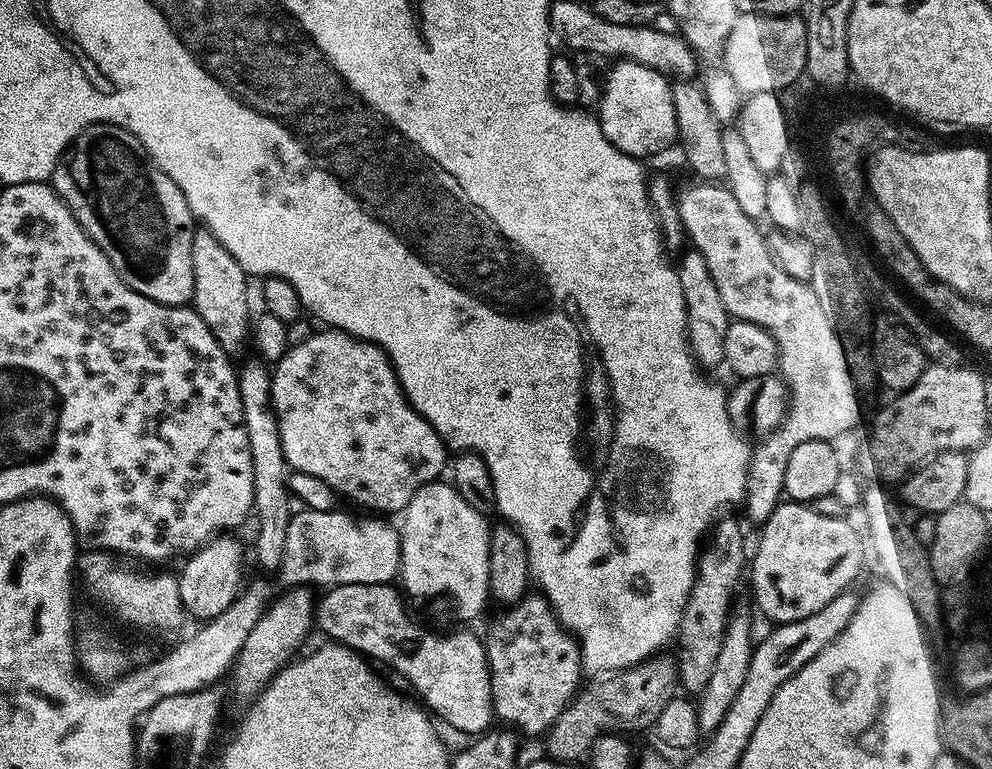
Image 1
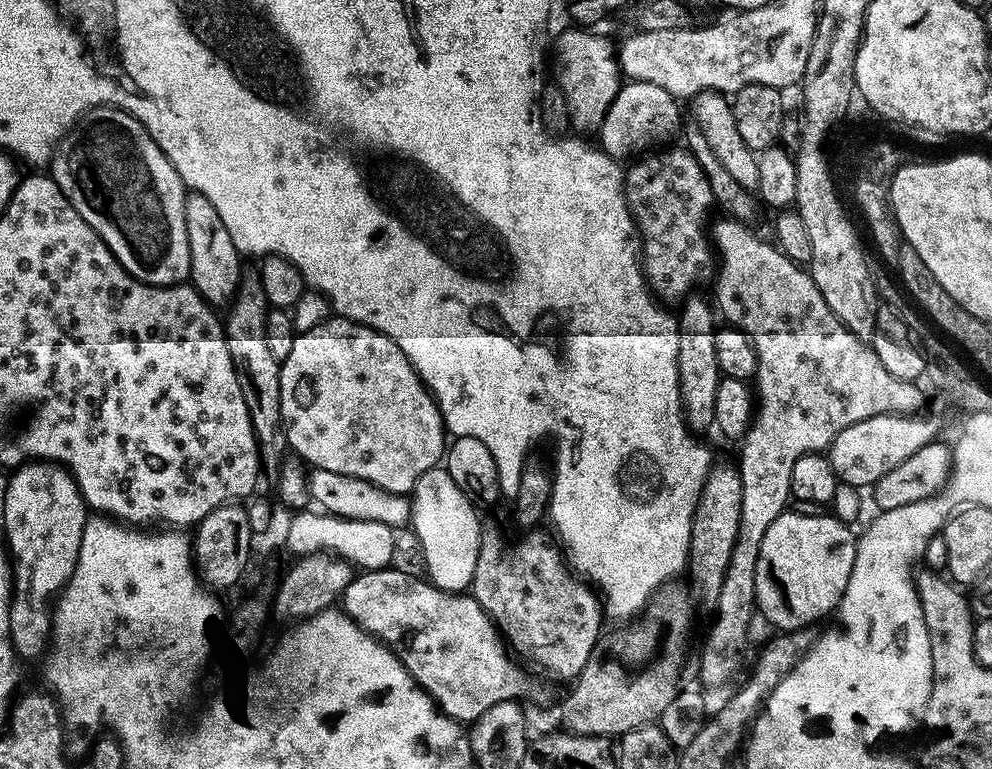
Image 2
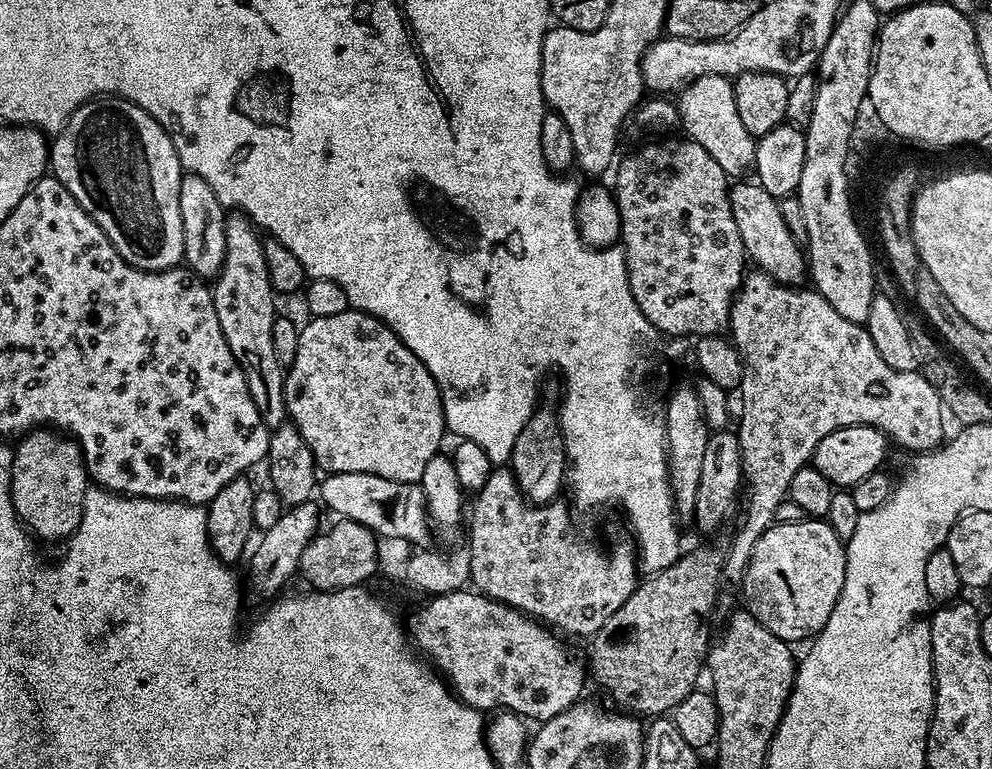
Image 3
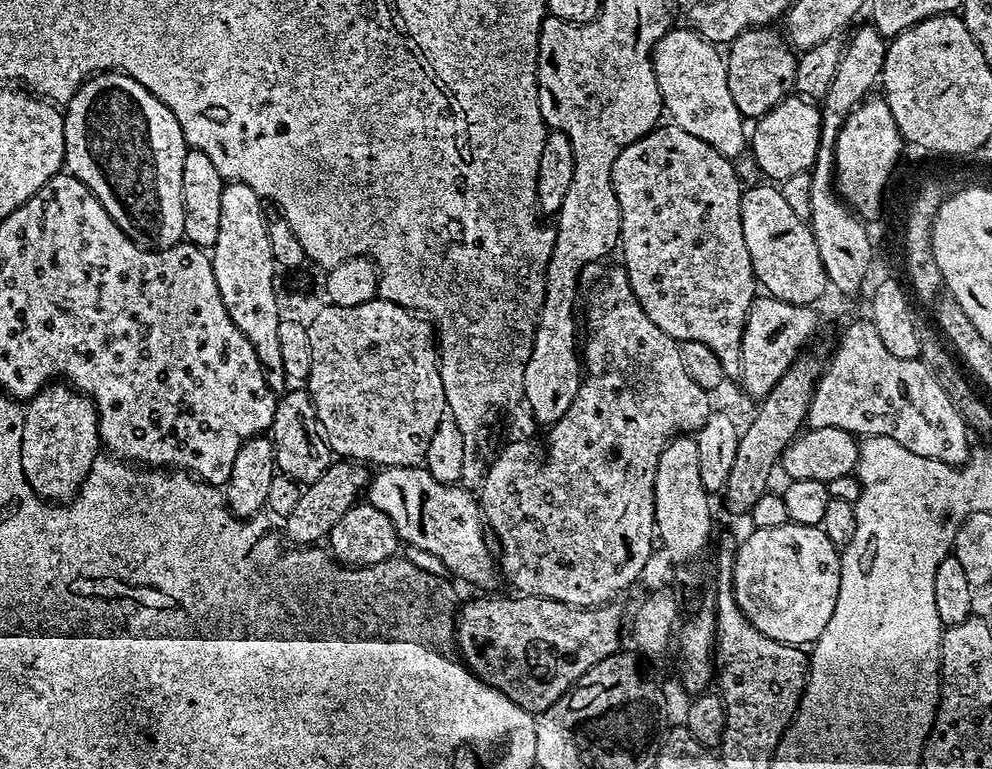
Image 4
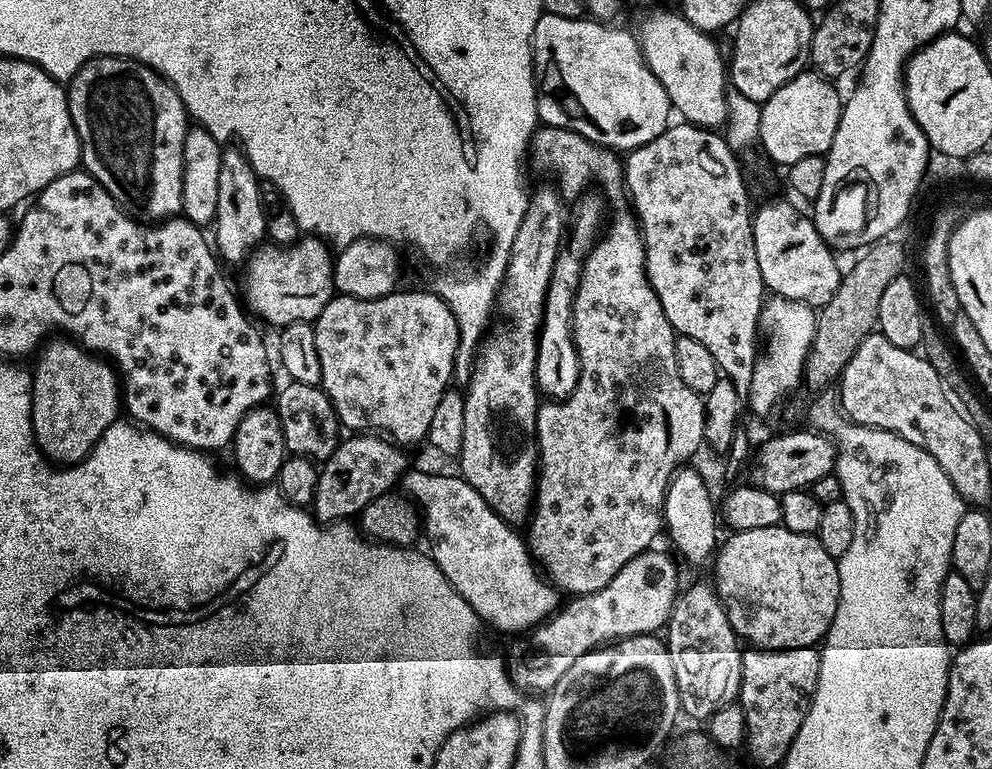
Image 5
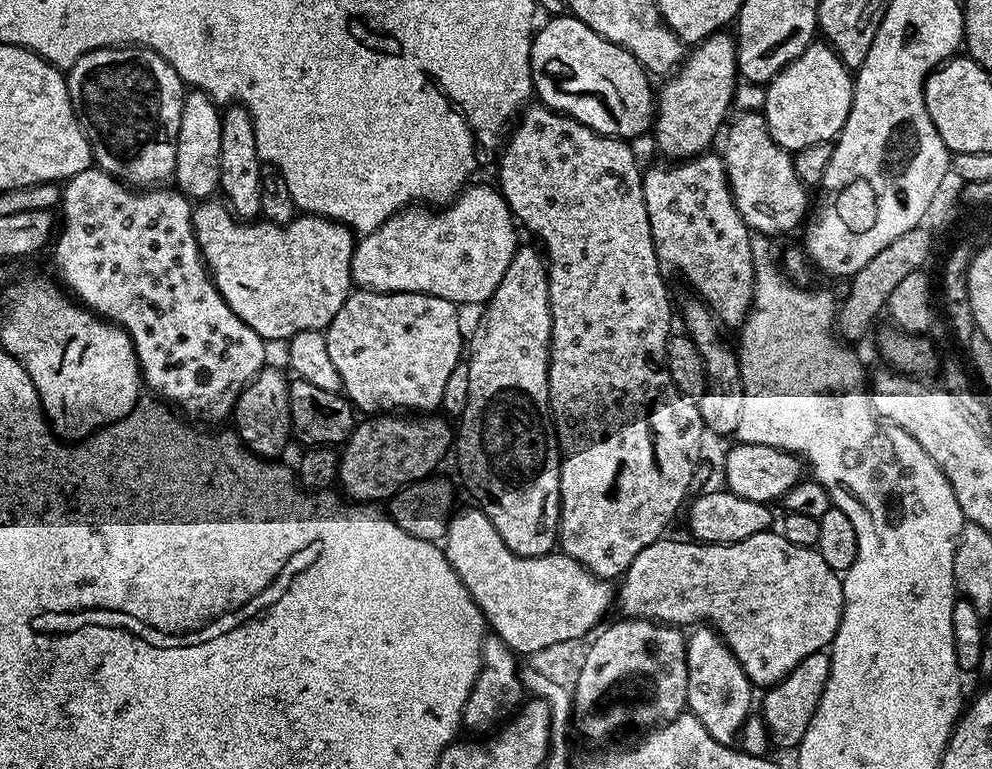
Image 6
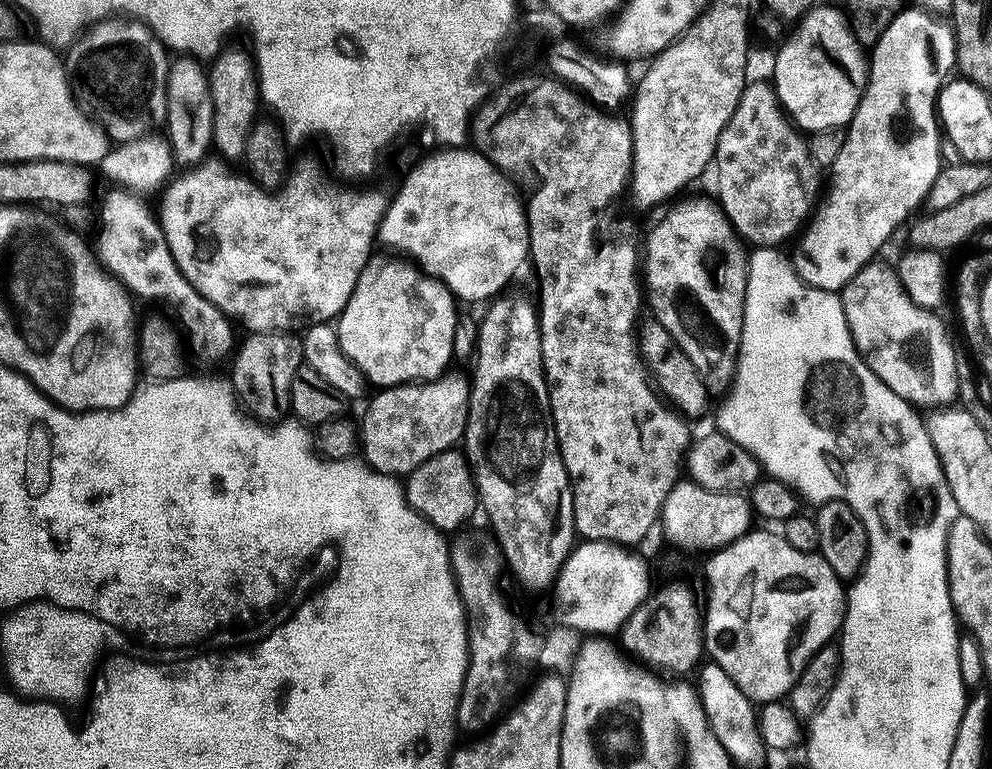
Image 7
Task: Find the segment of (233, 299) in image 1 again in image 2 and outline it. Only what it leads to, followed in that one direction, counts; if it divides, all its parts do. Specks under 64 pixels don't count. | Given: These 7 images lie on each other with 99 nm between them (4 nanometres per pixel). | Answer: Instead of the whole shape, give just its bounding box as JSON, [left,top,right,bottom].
[185,192,242,306]

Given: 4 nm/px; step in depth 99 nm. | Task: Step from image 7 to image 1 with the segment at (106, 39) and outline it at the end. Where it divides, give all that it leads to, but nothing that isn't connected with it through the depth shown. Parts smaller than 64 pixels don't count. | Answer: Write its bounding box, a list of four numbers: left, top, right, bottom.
[50,124,194,306]

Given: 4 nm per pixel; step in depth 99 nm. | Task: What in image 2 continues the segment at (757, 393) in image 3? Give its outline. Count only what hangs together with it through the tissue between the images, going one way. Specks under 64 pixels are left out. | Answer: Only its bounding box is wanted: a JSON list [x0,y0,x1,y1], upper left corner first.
[700,218,924,688]

